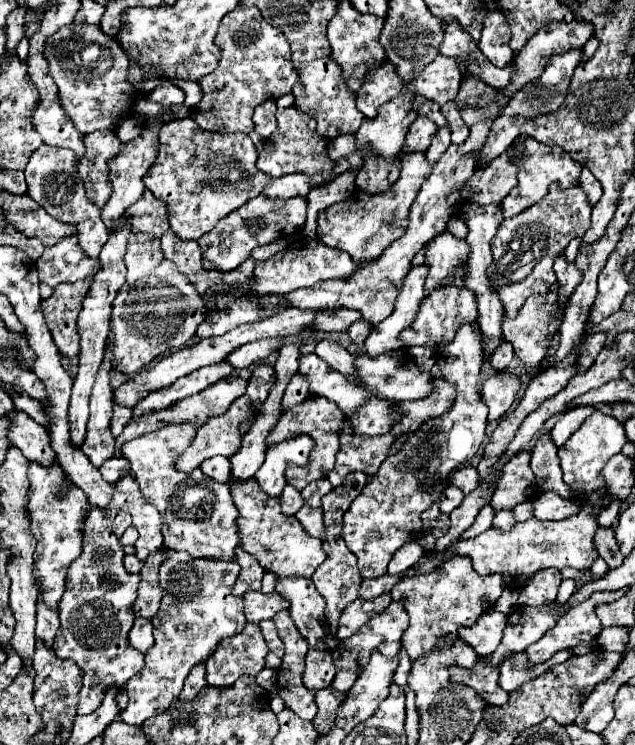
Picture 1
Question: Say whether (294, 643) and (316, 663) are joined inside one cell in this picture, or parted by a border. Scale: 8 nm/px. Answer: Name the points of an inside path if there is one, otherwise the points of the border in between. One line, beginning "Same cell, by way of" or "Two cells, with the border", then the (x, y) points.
Two cells, with the border (303, 675), (306, 665), (306, 654), (310, 648)

